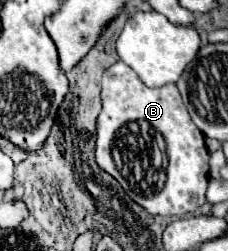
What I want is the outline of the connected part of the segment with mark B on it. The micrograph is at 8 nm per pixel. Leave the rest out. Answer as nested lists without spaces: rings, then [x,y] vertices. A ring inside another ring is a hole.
[[[123,62],[109,66],[103,72],[103,110],[97,120],[97,148],[95,160],[109,172],[125,192],[141,204],[149,214],[161,216],[185,216],[195,212],[205,204],[205,192],[209,182],[209,152],[203,144],[201,130],[193,124],[185,104],[181,102],[181,94],[175,84],[167,84],[161,88],[145,86],[139,76]]]

